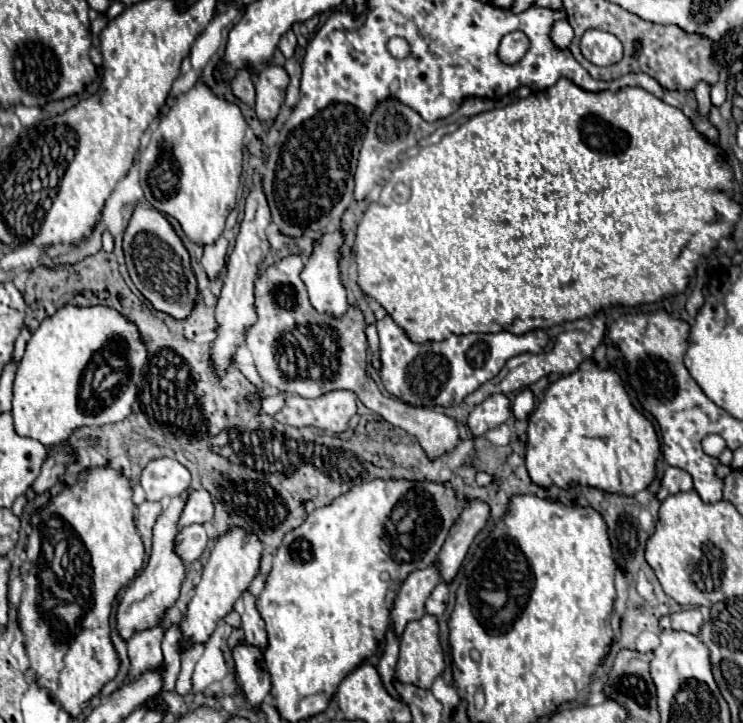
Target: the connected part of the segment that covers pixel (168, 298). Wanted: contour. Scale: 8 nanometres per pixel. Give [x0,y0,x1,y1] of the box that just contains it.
[123,206,197,318]

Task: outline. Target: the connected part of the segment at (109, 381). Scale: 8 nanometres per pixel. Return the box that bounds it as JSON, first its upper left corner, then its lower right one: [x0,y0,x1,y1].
[13,306,147,446]

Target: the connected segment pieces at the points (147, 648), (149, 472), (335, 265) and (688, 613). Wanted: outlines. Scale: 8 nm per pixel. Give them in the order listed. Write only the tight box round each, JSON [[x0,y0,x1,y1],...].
[[127,620,163,678],[141,458,191,502],[299,228,347,314],[659,608,703,634]]

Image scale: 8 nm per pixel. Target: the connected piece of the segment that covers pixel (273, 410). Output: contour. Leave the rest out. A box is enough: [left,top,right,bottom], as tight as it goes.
[263,392,285,414]

